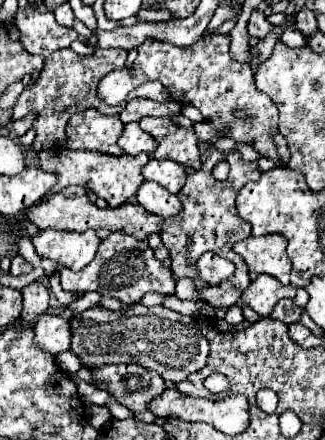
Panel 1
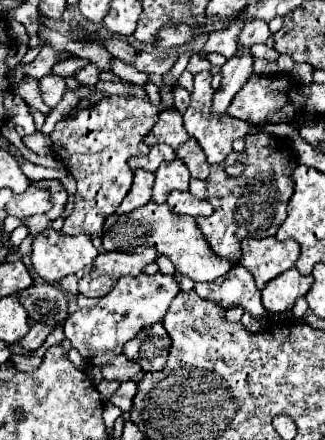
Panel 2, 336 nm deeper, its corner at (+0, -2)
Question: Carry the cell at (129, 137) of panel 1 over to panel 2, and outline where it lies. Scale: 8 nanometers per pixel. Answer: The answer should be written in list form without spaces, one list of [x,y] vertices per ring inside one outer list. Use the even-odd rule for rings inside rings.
[[[156,144],[150,148],[150,152],[146,156],[136,156],[136,158],[130,158],[130,168],[144,168],[144,170],[150,170],[150,172],[156,172],[156,168],[162,164],[162,162],[170,162],[174,160],[176,154],[170,146],[166,144]]]

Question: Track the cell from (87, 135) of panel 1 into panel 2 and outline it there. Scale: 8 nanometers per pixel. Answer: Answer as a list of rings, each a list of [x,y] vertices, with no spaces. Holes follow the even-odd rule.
[[[108,96],[94,106],[80,110],[74,118],[56,124],[54,132],[50,134],[54,154],[64,162],[78,184],[78,190],[74,194],[74,210],[62,226],[64,234],[102,236],[104,220],[116,212],[132,186],[132,170],[128,166],[128,158],[148,154],[144,136],[156,122],[158,108],[152,106],[148,98],[140,100]]]

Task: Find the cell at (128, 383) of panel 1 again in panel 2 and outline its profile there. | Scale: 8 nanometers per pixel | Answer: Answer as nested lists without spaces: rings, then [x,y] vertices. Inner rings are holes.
[[[120,354],[102,366],[102,380],[124,382],[124,380],[132,380],[138,372],[140,372],[140,366]]]

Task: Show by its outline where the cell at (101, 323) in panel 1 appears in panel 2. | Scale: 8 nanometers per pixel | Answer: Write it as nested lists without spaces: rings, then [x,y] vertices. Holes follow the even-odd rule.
[[[156,322],[140,330],[136,338],[124,344],[124,356],[140,364],[144,372],[160,372],[166,366],[166,358],[170,352],[170,336],[166,328]]]

